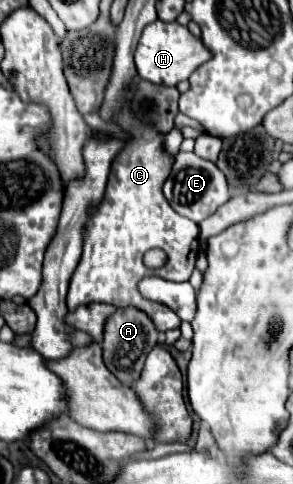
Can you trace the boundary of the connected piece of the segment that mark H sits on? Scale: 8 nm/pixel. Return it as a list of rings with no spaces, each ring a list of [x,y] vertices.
[[[156,20],[144,28],[134,54],[138,76],[142,80],[164,84],[164,86],[176,86],[178,82],[188,80],[188,76],[206,60],[210,60],[210,52],[206,50],[202,40],[194,38],[186,26],[180,26],[178,22],[162,22],[162,20]]]

